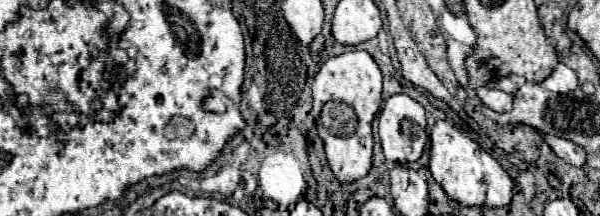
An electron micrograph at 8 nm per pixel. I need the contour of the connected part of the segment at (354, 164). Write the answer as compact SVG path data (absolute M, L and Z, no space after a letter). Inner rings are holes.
M351 51L323 63L313 81L313 109L327 163L341 183L365 177L371 169L373 135L371 123L381 107L381 71L367 51Z

